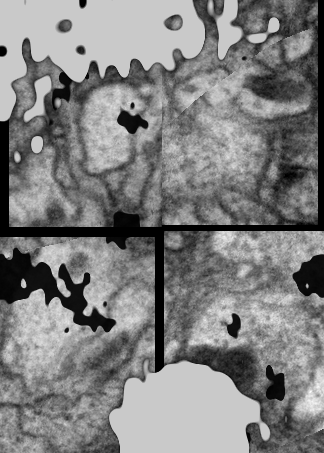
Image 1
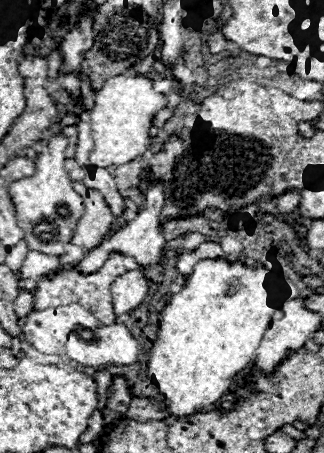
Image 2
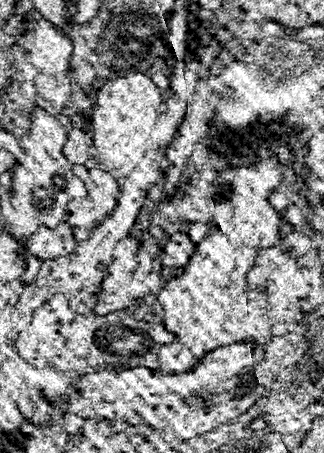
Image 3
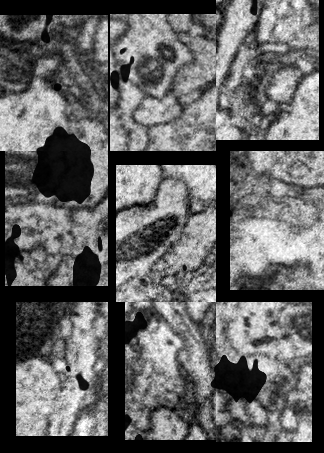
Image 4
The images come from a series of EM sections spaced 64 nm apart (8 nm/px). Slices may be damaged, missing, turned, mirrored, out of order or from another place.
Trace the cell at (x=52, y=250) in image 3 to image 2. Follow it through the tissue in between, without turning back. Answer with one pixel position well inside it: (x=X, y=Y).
(x=36, y=265)

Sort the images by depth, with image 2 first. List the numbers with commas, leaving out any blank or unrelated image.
2, 1, 4, 3

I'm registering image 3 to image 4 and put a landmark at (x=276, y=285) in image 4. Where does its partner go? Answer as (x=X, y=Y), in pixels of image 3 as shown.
(x=259, y=129)

